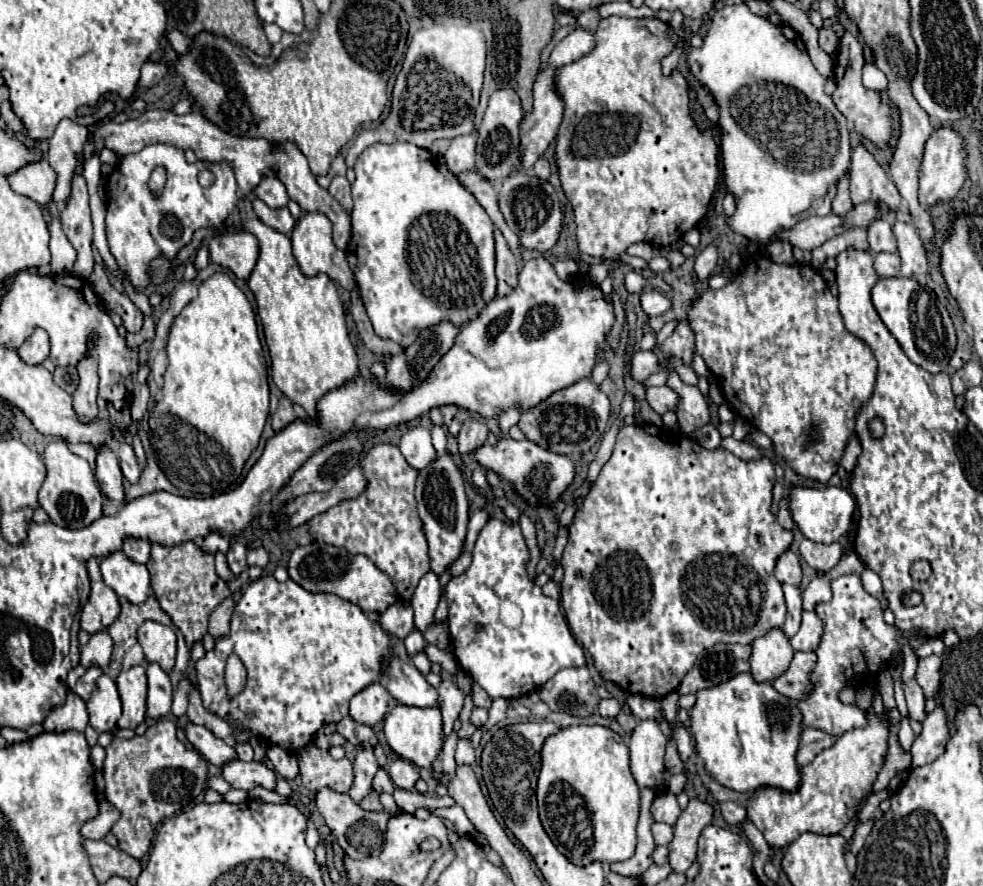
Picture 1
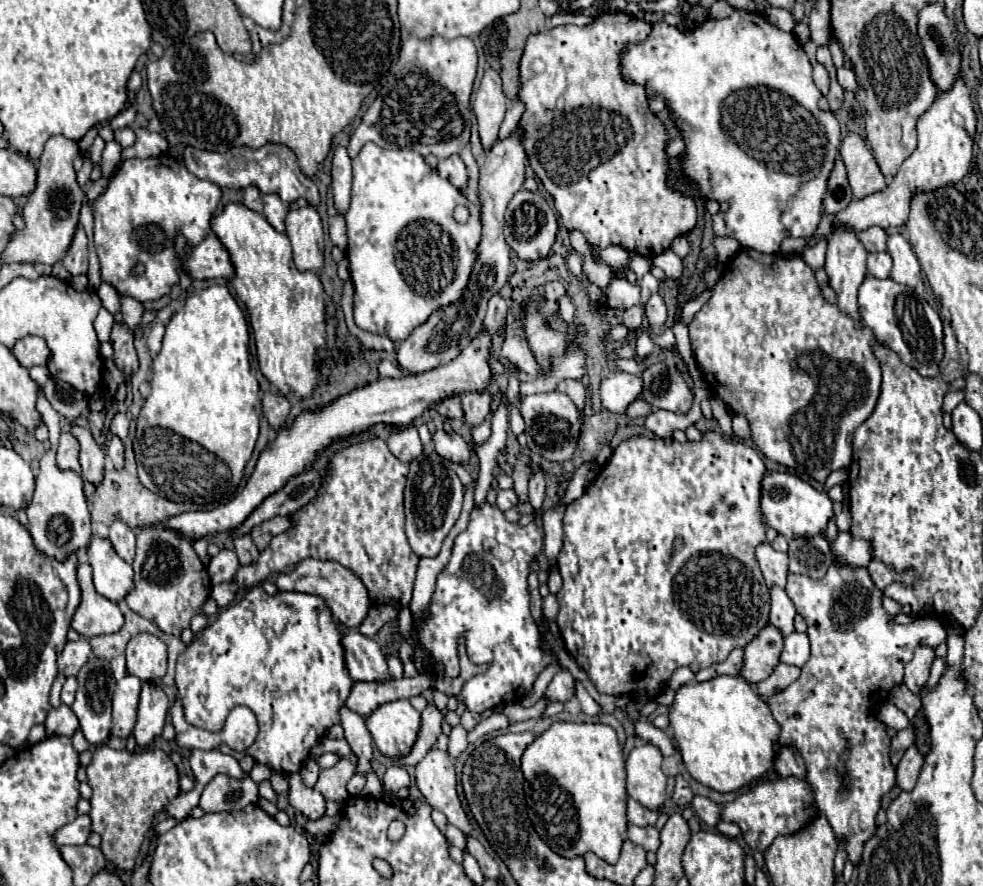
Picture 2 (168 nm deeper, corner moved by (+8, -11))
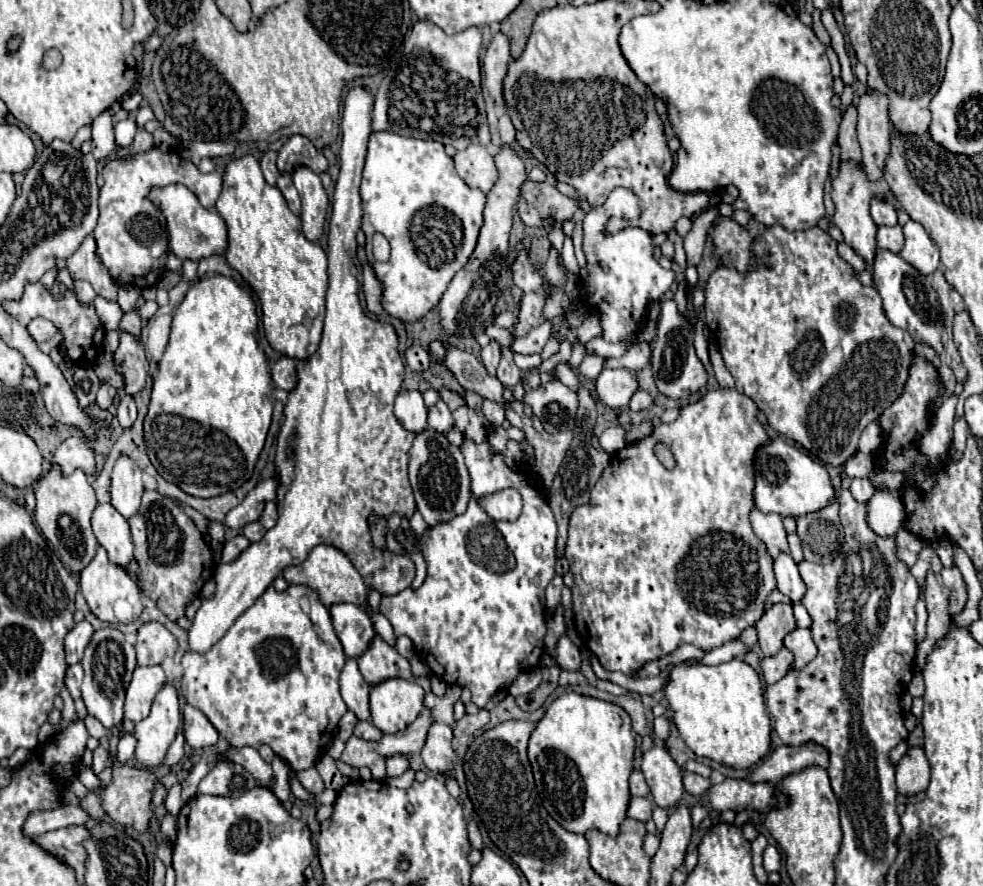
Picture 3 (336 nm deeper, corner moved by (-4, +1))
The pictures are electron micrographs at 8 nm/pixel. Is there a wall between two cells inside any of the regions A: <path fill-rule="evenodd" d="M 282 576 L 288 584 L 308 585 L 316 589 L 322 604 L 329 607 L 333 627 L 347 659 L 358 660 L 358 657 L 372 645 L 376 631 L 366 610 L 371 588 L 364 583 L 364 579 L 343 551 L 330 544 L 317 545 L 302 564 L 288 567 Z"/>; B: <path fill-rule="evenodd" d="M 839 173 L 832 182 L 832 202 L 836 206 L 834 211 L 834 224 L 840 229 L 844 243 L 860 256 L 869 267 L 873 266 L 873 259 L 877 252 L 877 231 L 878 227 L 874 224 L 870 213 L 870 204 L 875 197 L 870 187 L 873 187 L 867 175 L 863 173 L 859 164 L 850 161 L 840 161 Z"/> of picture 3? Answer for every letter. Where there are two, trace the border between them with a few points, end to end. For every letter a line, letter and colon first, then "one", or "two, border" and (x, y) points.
A: two, border (329, 607), (337, 602), (351, 602), (365, 607)
B: one

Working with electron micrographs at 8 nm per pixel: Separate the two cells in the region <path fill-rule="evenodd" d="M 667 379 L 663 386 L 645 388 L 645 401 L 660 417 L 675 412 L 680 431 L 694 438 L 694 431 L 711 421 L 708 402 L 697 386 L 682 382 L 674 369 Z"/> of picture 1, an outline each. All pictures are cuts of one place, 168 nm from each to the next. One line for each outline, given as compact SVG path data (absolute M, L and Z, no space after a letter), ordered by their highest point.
M674 369L669 371L667 379L667 386L680 395L680 403L675 413L680 431L689 438L694 438L694 431L711 421L708 402L697 386L682 382Z
M664 384L660 387L645 388L645 401L652 408L652 411L661 417L667 412L676 413L680 403L680 395L670 386Z

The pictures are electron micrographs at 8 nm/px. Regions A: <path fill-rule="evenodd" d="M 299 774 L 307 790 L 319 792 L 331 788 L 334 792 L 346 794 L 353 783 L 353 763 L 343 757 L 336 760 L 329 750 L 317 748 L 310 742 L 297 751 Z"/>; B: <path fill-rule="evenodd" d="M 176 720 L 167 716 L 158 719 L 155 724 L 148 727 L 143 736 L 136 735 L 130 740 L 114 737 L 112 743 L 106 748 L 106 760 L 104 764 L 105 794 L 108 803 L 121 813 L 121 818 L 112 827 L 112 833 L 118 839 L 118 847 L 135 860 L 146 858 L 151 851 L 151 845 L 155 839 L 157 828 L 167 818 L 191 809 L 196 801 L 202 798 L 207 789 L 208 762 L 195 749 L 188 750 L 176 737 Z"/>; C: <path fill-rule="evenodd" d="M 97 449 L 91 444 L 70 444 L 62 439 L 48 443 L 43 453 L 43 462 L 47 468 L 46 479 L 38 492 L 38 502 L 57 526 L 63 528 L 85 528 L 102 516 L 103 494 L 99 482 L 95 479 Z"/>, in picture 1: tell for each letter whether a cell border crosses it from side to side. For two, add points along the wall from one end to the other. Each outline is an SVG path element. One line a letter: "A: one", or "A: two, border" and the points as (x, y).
A: one
B: one
C: two, border (68, 443), (67, 447), (73, 453), (81, 455), (94, 471)

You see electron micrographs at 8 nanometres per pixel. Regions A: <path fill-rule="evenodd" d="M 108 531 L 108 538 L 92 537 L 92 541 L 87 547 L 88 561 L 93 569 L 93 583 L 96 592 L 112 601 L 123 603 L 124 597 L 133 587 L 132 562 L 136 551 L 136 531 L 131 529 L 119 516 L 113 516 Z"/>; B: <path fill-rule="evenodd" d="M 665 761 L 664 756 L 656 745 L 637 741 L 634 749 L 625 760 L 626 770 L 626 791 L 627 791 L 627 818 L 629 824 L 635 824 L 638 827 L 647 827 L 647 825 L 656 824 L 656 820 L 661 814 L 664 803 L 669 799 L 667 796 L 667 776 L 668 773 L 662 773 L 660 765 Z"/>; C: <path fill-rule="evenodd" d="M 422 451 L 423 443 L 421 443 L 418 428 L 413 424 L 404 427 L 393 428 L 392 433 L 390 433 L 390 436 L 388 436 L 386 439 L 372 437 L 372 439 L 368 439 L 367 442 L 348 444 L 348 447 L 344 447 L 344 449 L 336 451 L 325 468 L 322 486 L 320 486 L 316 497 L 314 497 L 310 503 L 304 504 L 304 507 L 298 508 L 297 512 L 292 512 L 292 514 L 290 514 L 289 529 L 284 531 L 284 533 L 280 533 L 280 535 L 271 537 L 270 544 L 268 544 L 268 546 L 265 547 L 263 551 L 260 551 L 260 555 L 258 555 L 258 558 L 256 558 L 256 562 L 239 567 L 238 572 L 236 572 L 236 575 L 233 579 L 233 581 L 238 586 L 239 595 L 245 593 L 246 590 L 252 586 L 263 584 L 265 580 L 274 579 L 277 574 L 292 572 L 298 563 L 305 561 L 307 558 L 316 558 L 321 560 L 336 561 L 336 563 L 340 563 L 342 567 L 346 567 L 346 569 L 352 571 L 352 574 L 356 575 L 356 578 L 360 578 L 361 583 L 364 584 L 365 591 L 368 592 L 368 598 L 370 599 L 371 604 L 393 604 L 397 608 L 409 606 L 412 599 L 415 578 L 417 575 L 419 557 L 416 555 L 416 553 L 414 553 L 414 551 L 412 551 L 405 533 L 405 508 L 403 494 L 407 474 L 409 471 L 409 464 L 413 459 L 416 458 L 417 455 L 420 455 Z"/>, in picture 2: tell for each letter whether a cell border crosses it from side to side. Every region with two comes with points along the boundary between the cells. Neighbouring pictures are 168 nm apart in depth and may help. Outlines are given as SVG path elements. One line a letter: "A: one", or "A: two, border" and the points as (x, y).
A: two, border (109, 537), (115, 552), (131, 564)
B: two, border (627, 796), (631, 796), (641, 806), (660, 812)
C: two, border (385, 439), (389, 450), (399, 460), (408, 464)

